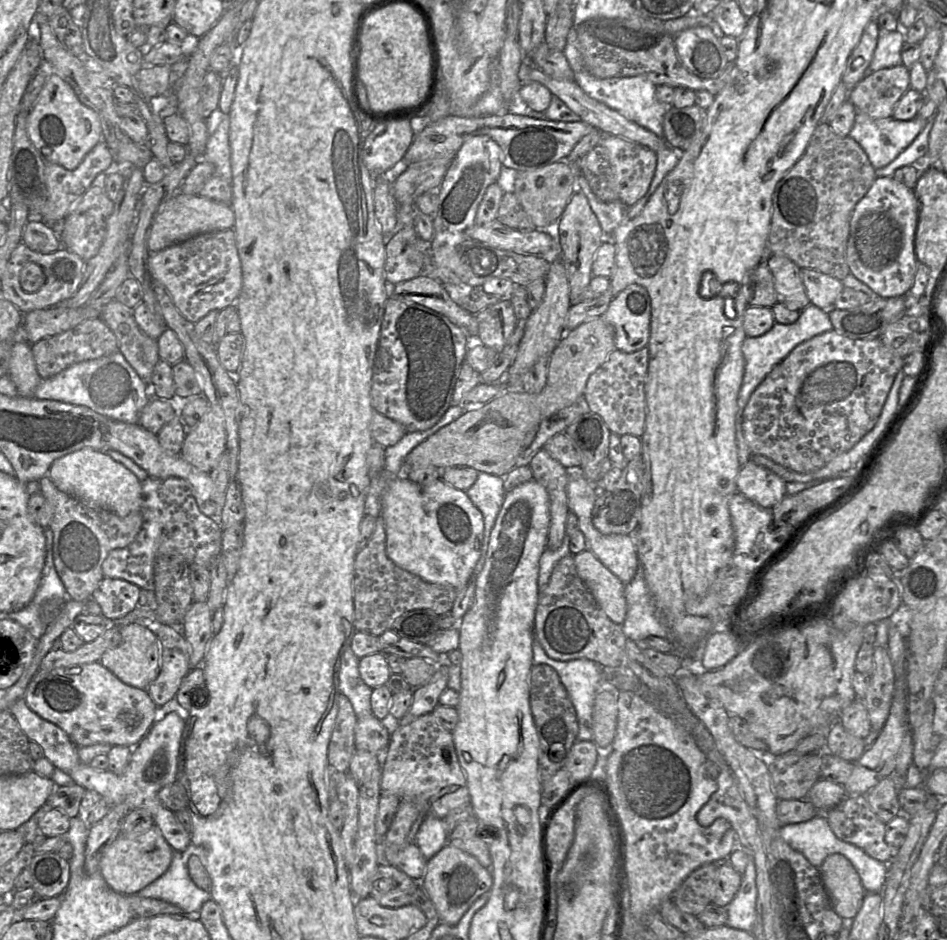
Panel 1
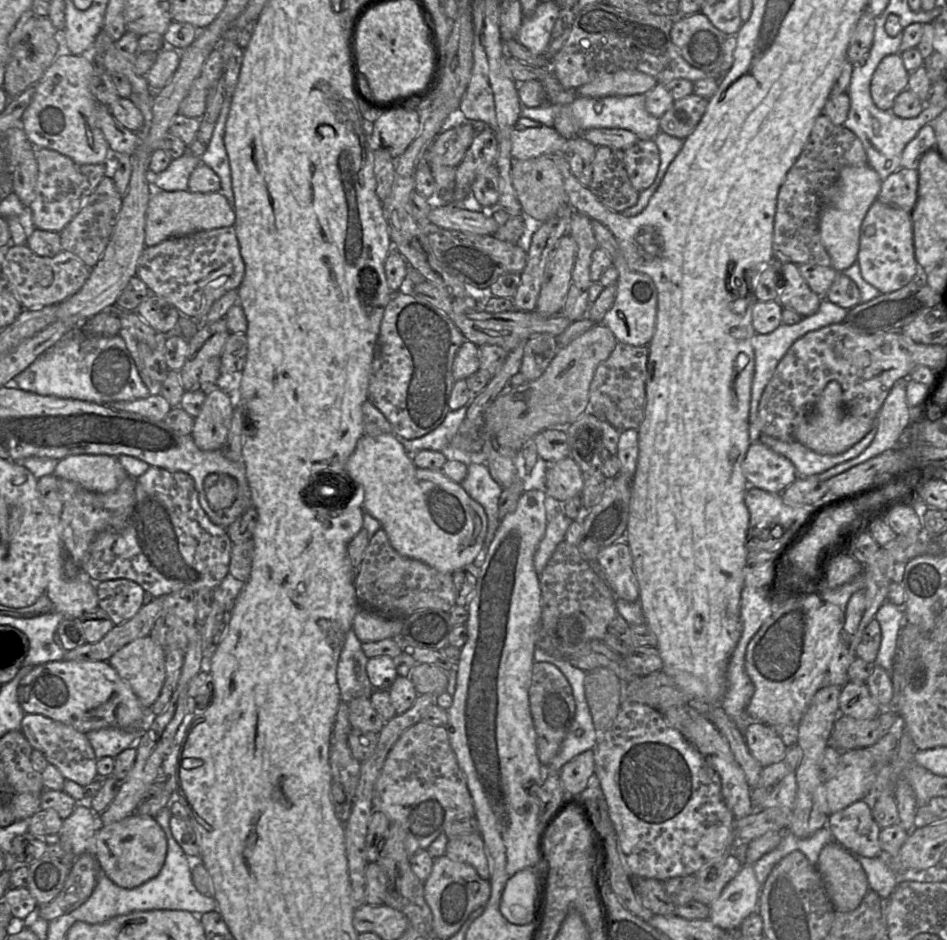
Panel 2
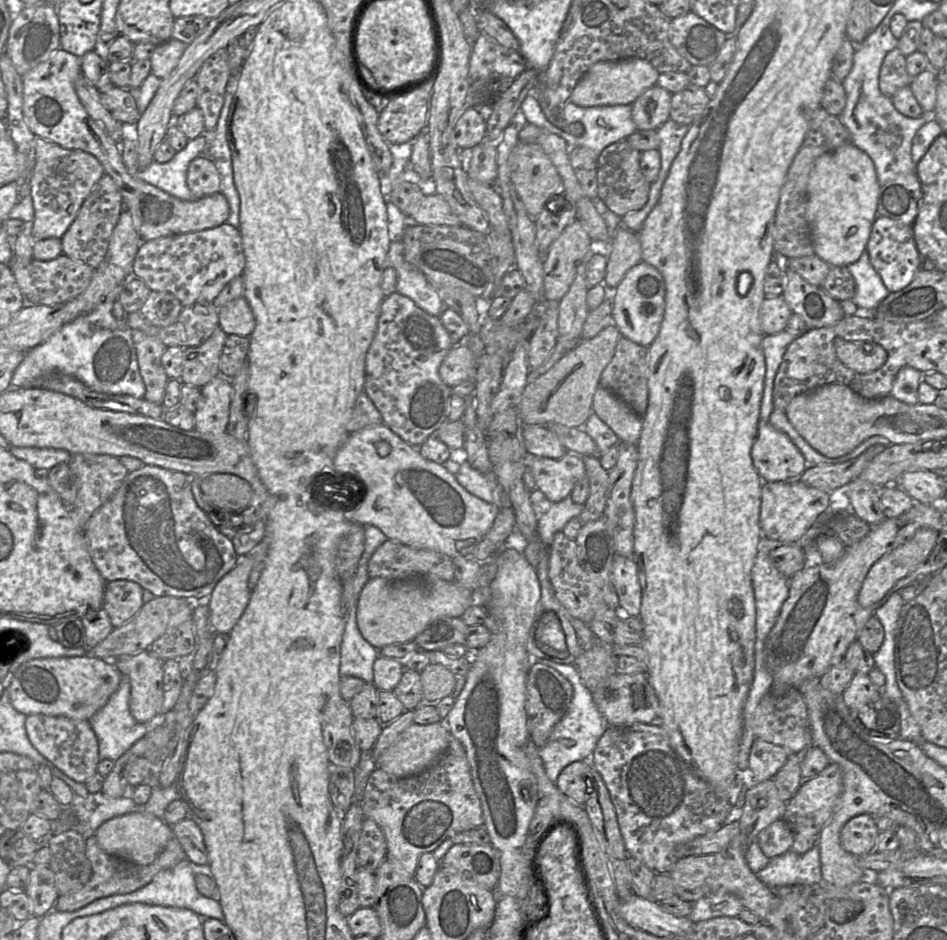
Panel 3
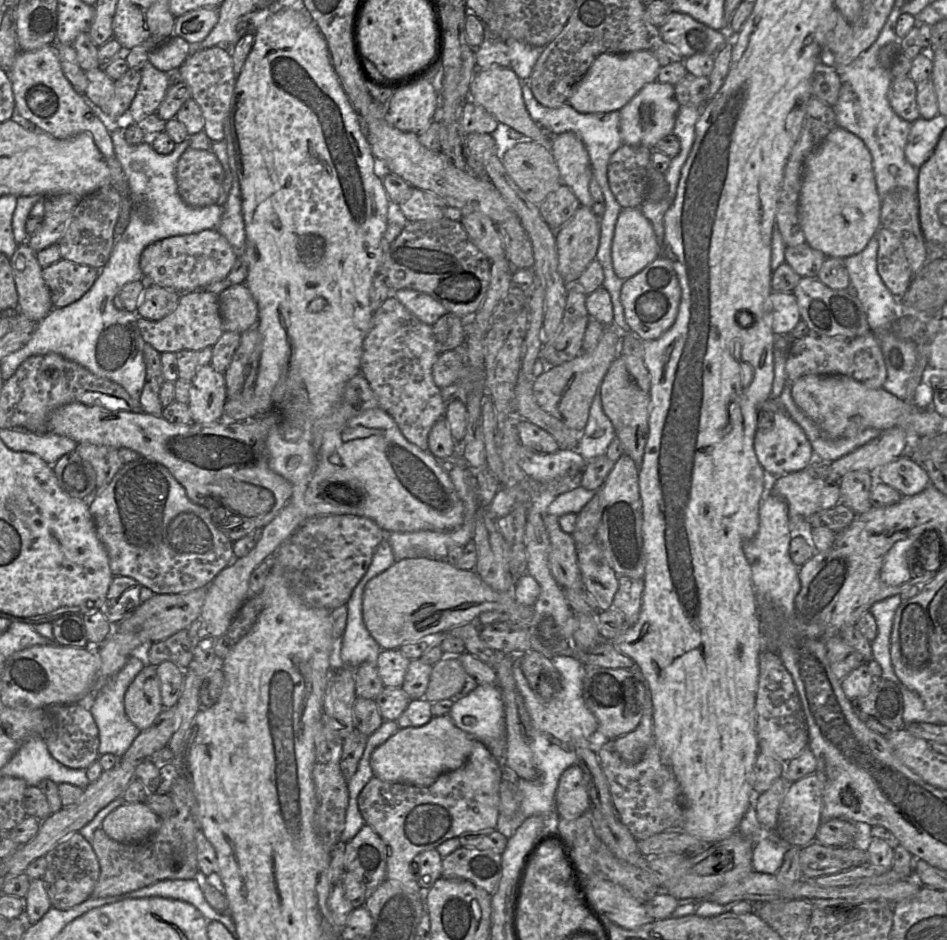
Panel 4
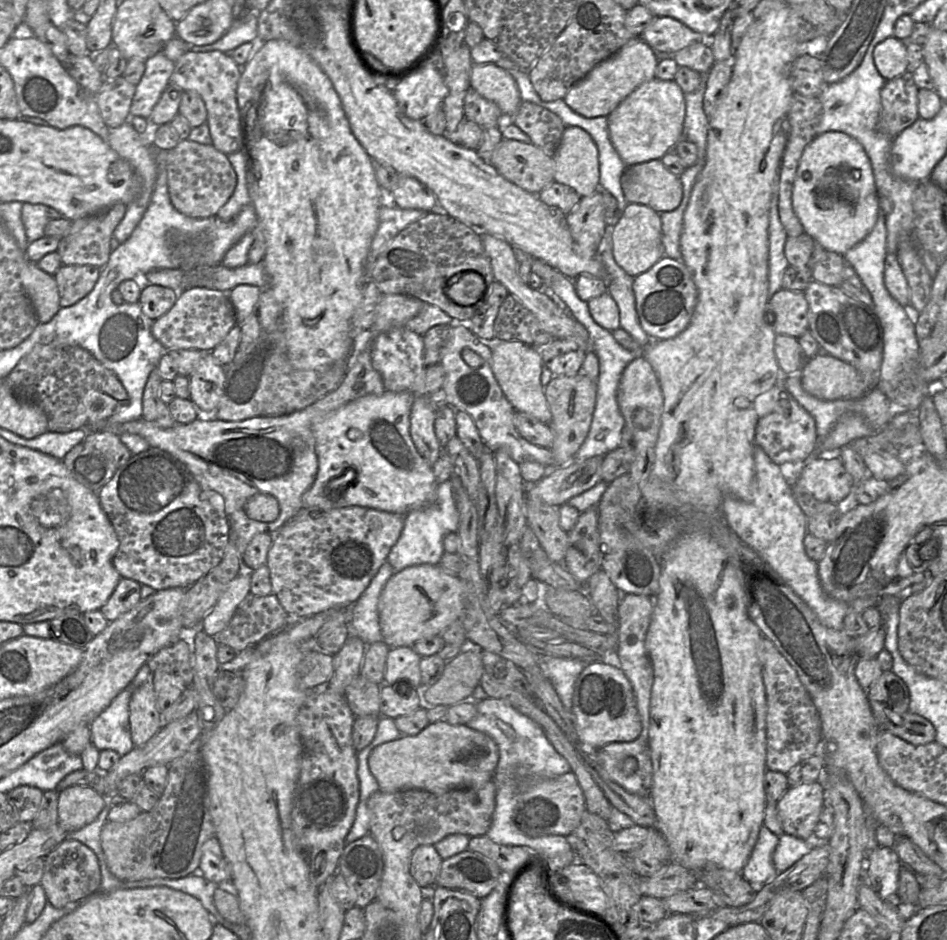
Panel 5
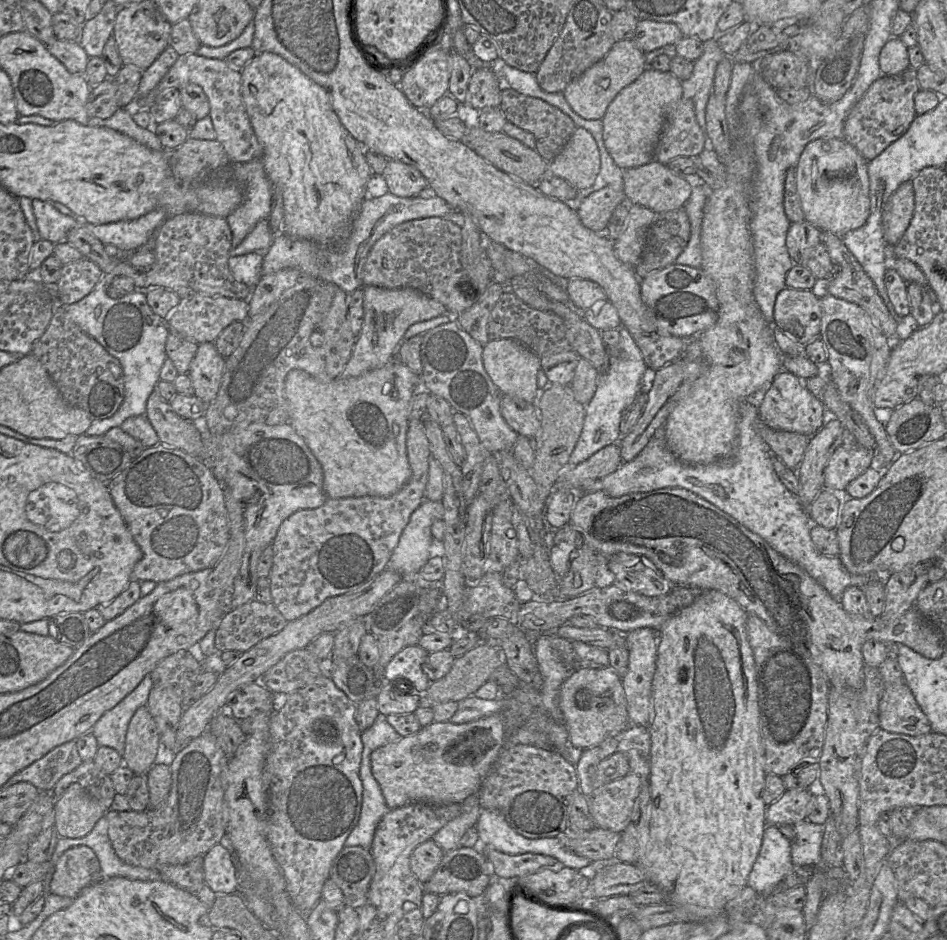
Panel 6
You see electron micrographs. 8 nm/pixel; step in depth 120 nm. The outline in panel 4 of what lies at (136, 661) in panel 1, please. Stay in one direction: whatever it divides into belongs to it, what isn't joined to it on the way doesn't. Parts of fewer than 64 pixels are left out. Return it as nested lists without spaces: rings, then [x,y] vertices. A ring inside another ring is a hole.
[[[146,664],[124,697],[126,715],[141,731],[149,728],[164,710],[156,667]]]

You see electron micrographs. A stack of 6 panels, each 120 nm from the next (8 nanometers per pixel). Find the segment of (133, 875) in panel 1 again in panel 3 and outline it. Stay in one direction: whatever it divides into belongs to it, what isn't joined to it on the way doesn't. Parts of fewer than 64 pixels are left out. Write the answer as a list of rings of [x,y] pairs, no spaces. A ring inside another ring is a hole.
[[[139,809],[104,822],[95,831],[95,836],[106,853],[145,866],[155,861],[173,834],[171,826],[163,819]]]

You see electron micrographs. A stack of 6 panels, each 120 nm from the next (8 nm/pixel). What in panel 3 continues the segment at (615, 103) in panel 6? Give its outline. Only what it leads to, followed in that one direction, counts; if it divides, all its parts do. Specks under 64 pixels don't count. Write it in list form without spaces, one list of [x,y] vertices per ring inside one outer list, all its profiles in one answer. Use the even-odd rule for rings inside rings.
[[[658,84],[647,89],[632,104],[637,130],[657,130],[670,117],[672,94]]]

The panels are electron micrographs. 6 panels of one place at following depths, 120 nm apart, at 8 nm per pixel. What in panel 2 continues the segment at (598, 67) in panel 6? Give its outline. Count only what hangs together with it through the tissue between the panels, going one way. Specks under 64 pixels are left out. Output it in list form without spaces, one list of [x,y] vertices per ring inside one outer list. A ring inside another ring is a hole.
[[[620,70],[605,74],[594,81],[580,86],[576,92],[589,98],[608,96],[631,96],[647,94],[658,82],[648,74],[632,70]]]

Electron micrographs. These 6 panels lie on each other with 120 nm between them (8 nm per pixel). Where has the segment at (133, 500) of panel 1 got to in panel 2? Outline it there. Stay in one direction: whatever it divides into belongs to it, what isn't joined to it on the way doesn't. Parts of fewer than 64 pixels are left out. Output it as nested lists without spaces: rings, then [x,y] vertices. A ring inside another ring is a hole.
[[[73,455],[58,461],[54,475],[58,479],[67,479],[77,482],[91,491],[108,493],[117,489],[122,481],[128,476],[128,473],[117,458],[113,456]]]

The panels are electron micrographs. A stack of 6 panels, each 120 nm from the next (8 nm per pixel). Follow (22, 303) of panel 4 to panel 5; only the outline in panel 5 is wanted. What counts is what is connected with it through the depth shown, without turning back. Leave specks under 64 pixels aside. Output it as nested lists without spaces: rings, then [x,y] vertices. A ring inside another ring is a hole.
[[[25,259],[20,271],[22,290],[27,294],[40,323],[51,321],[60,310],[60,297],[53,275]]]

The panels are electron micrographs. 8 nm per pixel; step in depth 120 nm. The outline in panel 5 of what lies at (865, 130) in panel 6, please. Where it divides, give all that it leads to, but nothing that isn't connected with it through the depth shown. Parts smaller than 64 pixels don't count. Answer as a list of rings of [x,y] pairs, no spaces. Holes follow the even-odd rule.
[[[912,71],[886,81],[881,89],[878,129],[895,138],[918,118],[918,91]]]

